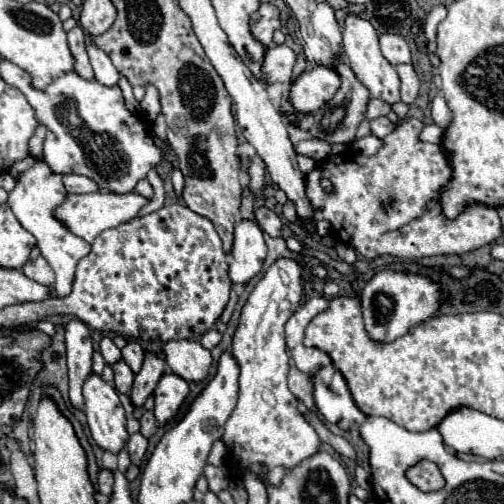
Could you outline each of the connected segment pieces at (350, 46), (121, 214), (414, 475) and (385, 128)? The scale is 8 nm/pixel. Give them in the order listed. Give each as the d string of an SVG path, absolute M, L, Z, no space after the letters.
M347 16L345 24L343 24L343 52L349 60L349 68L355 72L357 80L371 92L373 98L381 98L387 104L395 104L395 102L401 100L399 76L397 76L395 68L383 58L383 54L379 50L377 32L367 20L361 20L357 16Z
M95 192L95 194L67 194L65 202L61 202L61 206L57 206L55 210L55 218L59 222L63 222L63 226L67 230L71 230L75 236L83 238L85 242L93 244L93 240L109 228L117 228L123 222L129 222L137 216L137 212L141 210L141 206L145 206L147 200L135 192L131 194L111 194L111 192Z
M422 460L407 470L409 482L413 482L423 492L439 492L445 486L445 480L435 463Z
M375 118L375 120L371 120L371 134L377 136L377 138L385 138L393 130L395 130L395 124L391 124L389 118Z

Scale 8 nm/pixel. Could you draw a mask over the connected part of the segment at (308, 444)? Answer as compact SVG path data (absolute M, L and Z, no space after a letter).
M279 258L249 294L233 336L233 356L241 366L239 402L225 424L221 440L235 468L253 472L267 486L279 486L293 466L317 454L321 446L317 432L297 410L297 398L287 388L289 352L285 346L285 322L297 310L301 296L301 266L295 260Z

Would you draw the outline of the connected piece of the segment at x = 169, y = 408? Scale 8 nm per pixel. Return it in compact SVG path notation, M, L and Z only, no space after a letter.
M163 374L155 386L153 398L155 398L155 418L165 424L167 420L171 420L179 406L183 404L183 400L189 394L189 384L177 376L177 374Z

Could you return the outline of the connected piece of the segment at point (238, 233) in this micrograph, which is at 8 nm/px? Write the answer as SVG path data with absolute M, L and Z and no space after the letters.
M241 220L235 226L231 256L233 262L229 266L229 276L235 284L247 284L261 272L263 260L267 256L267 246L261 228L255 222Z

